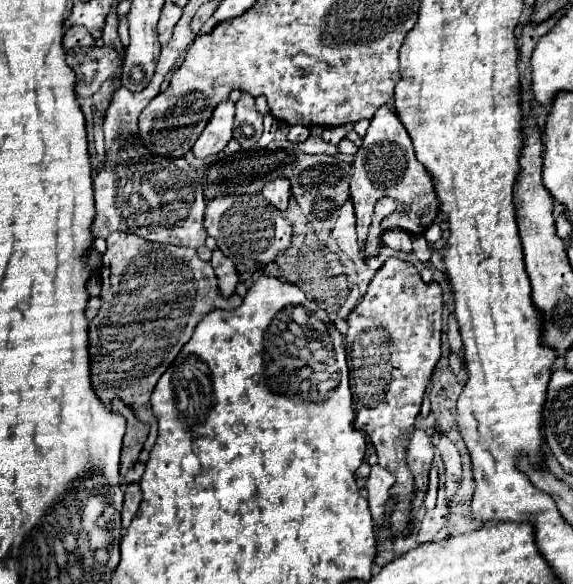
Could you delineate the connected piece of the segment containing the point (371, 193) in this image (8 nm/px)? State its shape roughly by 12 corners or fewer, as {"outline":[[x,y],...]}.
{"outline":[[391,105],[379,107],[353,161],[361,261],[373,207],[409,207],[391,229],[423,235],[439,211]]}

